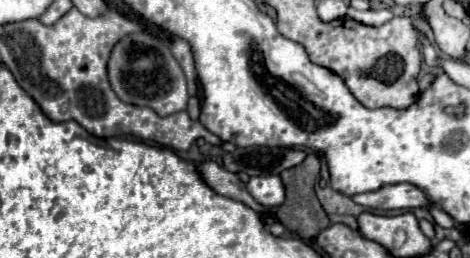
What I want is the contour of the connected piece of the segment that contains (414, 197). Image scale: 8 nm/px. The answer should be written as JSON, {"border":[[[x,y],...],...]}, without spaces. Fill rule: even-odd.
{"border":[[[396,183],[388,187],[380,187],[370,193],[354,195],[352,197],[356,203],[370,207],[370,209],[384,209],[384,211],[394,211],[394,209],[412,209],[412,207],[426,207],[430,201],[424,195],[422,189],[410,183]]]}

